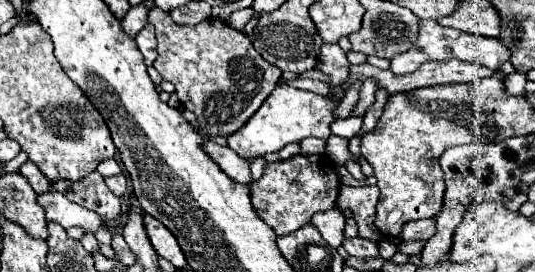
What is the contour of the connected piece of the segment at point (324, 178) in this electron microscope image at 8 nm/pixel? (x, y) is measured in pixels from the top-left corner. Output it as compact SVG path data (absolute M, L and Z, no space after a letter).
M295 155L285 161L269 163L261 179L249 189L255 213L281 237L307 225L313 213L335 207L339 175L327 155Z

